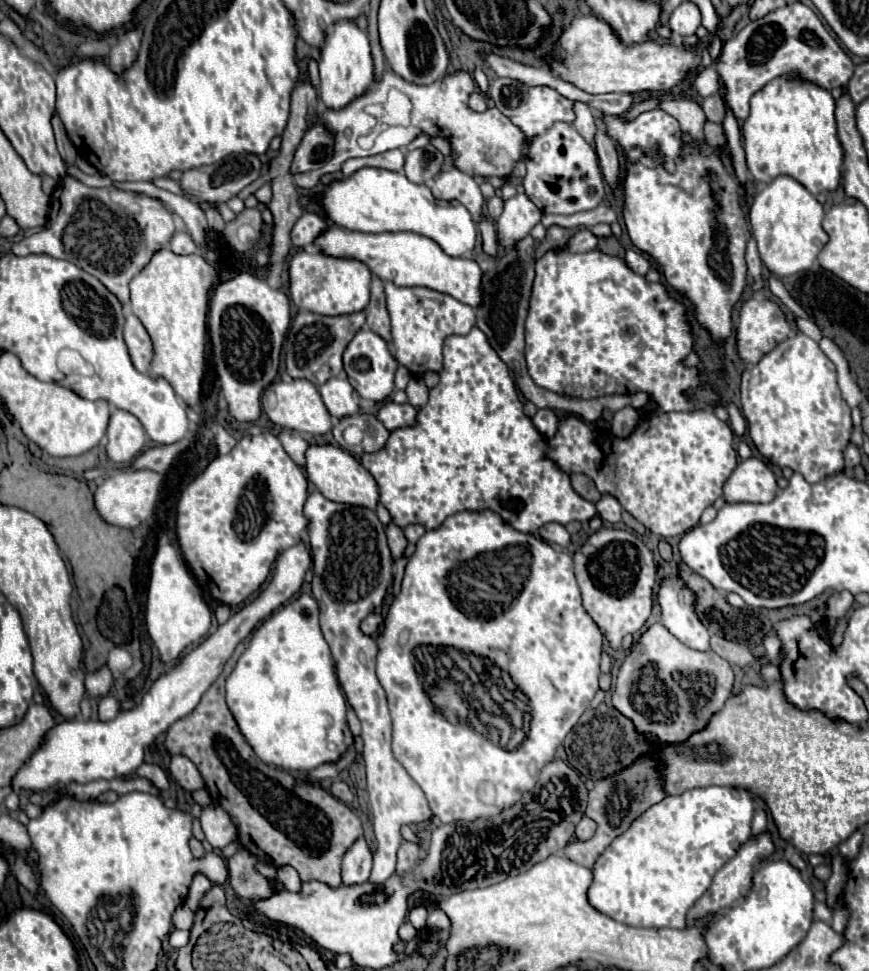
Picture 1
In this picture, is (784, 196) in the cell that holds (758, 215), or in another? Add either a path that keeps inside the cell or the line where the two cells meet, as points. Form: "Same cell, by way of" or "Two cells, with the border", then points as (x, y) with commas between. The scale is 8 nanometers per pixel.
Same cell, by way of (774, 209)

